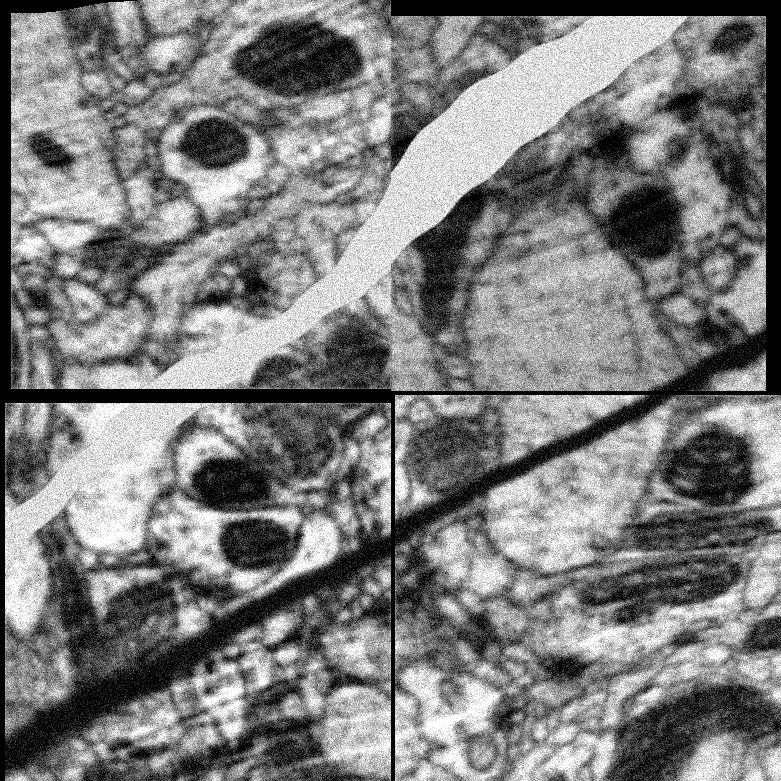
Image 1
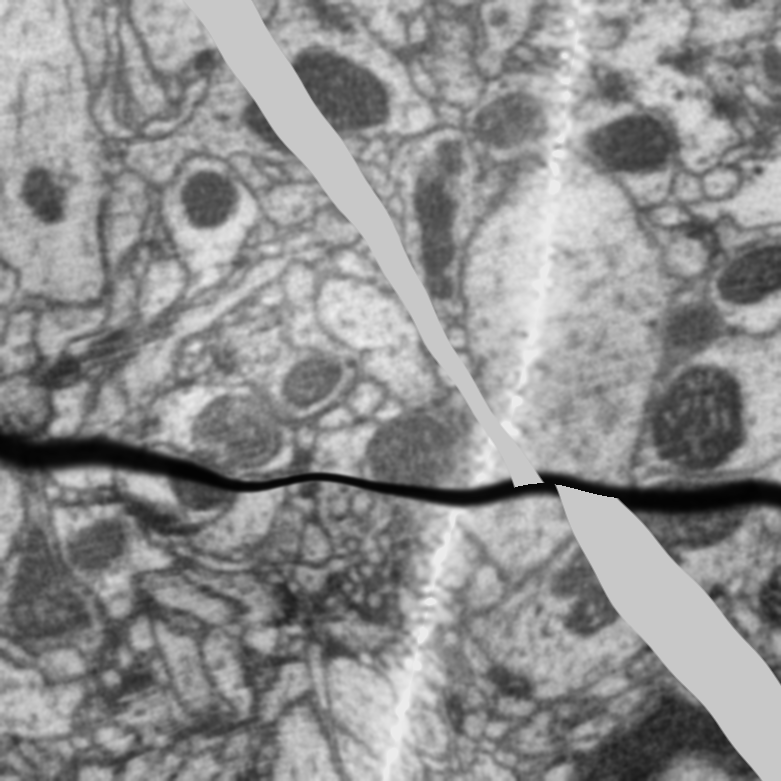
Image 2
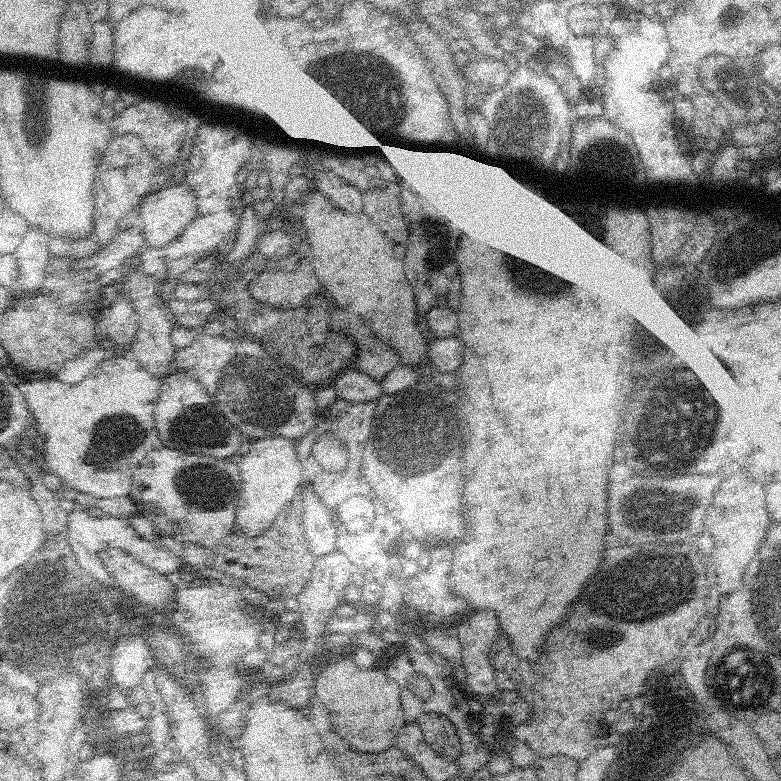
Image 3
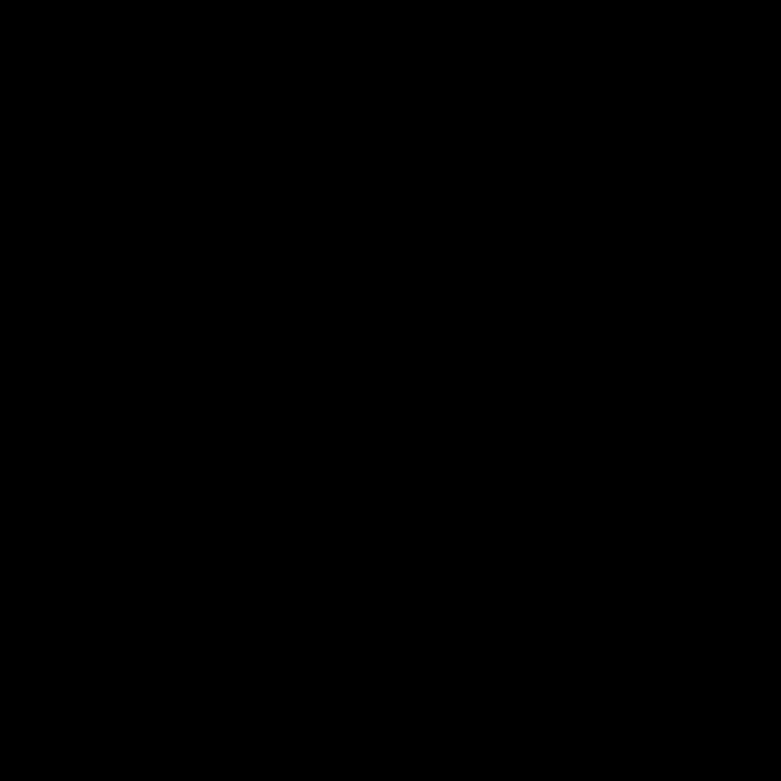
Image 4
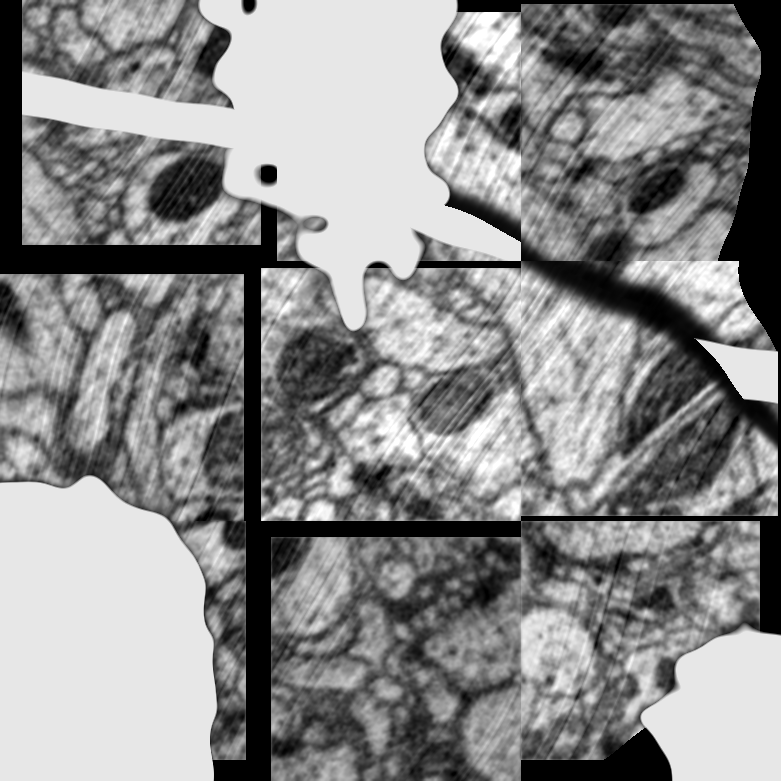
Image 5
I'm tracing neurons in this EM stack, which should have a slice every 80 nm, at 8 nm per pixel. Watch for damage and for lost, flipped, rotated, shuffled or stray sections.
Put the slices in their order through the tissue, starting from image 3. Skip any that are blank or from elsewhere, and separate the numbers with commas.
3, 2, 1, 5

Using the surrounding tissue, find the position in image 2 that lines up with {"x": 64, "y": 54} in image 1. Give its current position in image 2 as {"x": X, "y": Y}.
{"x": 75, "y": 70}

